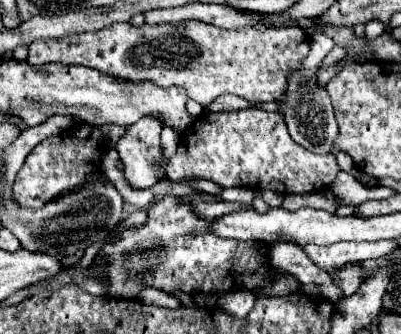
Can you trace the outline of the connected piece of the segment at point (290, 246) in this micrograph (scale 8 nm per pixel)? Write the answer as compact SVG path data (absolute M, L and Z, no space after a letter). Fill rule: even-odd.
M287 241L273 243L271 253L269 253L269 261L275 269L295 273L303 285L317 283L321 287L323 297L327 297L332 303L339 302L339 299L343 297L341 291L331 283L329 275L325 271L321 271L319 267L315 267L311 263L311 259L303 253L303 249L295 243L287 243Z

